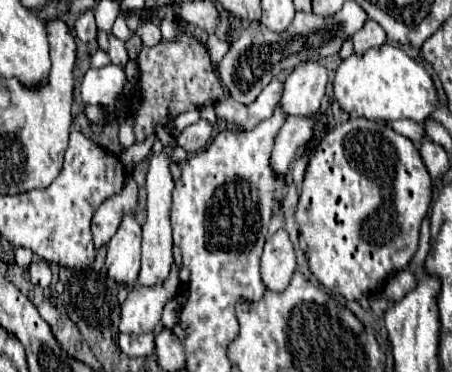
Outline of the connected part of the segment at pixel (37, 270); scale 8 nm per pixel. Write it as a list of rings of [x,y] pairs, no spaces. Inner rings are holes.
[[[32,262],[30,268],[28,268],[28,274],[30,274],[32,284],[38,284],[40,288],[48,288],[50,286],[52,272],[50,272],[48,262]]]

